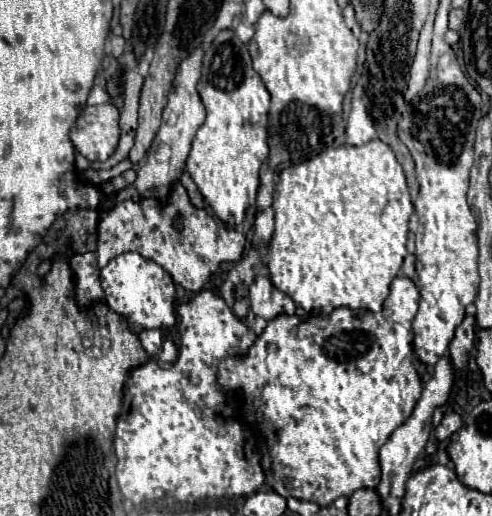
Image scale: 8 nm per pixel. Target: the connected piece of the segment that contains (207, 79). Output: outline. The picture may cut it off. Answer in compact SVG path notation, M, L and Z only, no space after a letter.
M232 29L220 31L206 49L198 93L206 107L206 121L192 141L186 171L216 217L236 227L244 221L248 207L256 203L260 167L268 157L270 93L260 75L252 69L246 43L242 43Z

